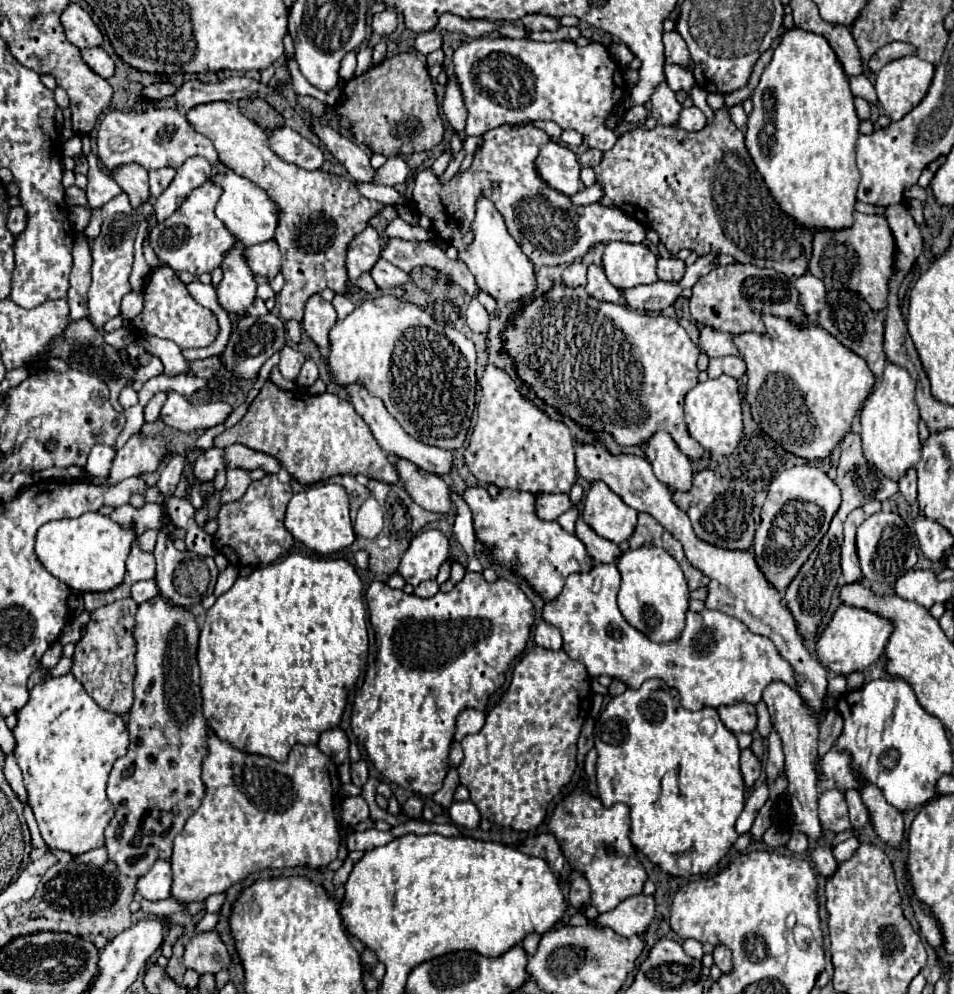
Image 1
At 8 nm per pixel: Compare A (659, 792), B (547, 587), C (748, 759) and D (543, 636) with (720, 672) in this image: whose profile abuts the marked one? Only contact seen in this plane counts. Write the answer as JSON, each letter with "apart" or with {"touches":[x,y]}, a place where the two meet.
{"A":{"touches":[676,692]},"B":{"touches":[567,578]},"C":"apart","D":{"touches":[557,629]}}

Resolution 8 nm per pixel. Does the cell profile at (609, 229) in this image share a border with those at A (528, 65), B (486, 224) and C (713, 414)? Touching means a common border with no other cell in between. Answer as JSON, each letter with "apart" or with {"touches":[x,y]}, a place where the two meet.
{"A":{"touches":[498,127]},"B":{"touches":[505,225]},"C":"apart"}

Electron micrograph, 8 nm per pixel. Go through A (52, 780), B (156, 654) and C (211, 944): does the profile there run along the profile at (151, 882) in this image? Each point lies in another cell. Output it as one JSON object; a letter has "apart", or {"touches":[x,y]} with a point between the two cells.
{"A":"apart","B":{"touches":[153,864]},"C":"apart"}

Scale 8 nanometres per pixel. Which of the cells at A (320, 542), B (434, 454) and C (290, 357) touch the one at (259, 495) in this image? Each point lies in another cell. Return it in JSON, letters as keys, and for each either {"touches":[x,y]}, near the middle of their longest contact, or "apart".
{"A":{"touches":[285,524]},"B":"apart","C":"apart"}

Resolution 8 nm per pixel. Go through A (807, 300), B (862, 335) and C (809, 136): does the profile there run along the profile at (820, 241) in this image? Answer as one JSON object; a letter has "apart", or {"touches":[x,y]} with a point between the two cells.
{"A":{"touches":[819,279]},"B":{"touches":[859,295]},"C":{"touches":[837,229]}}

